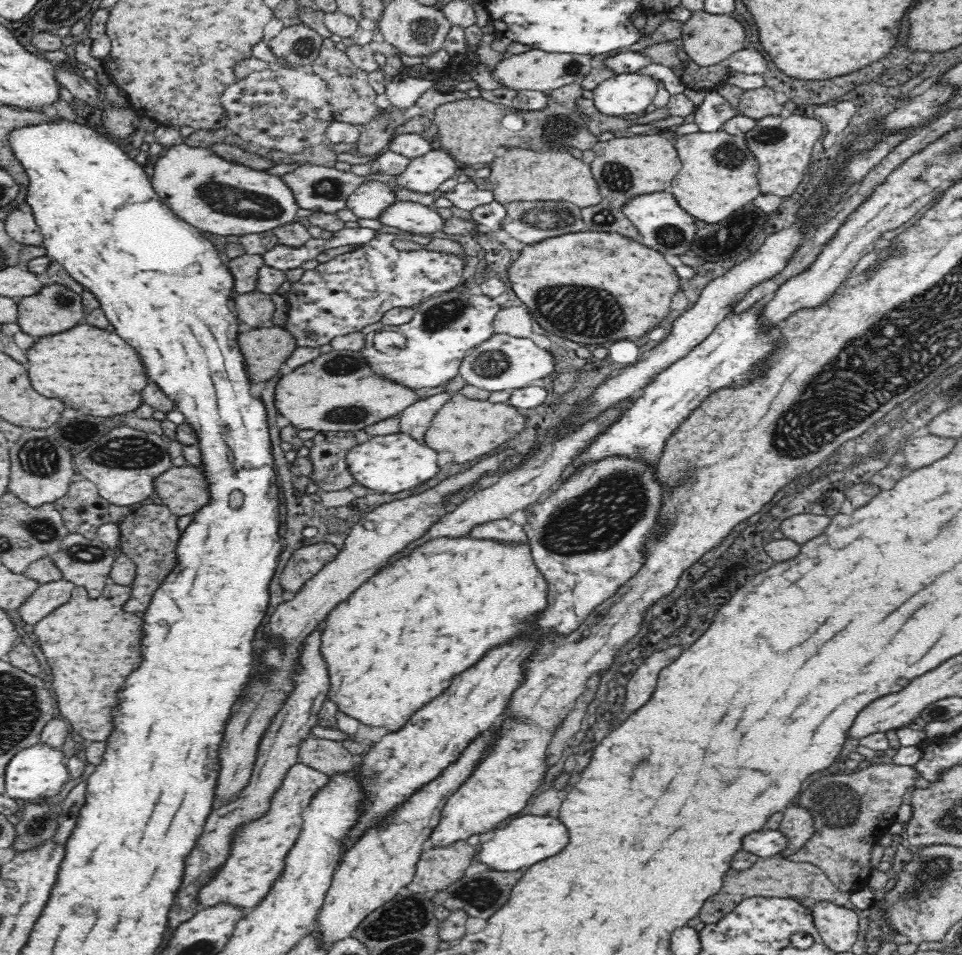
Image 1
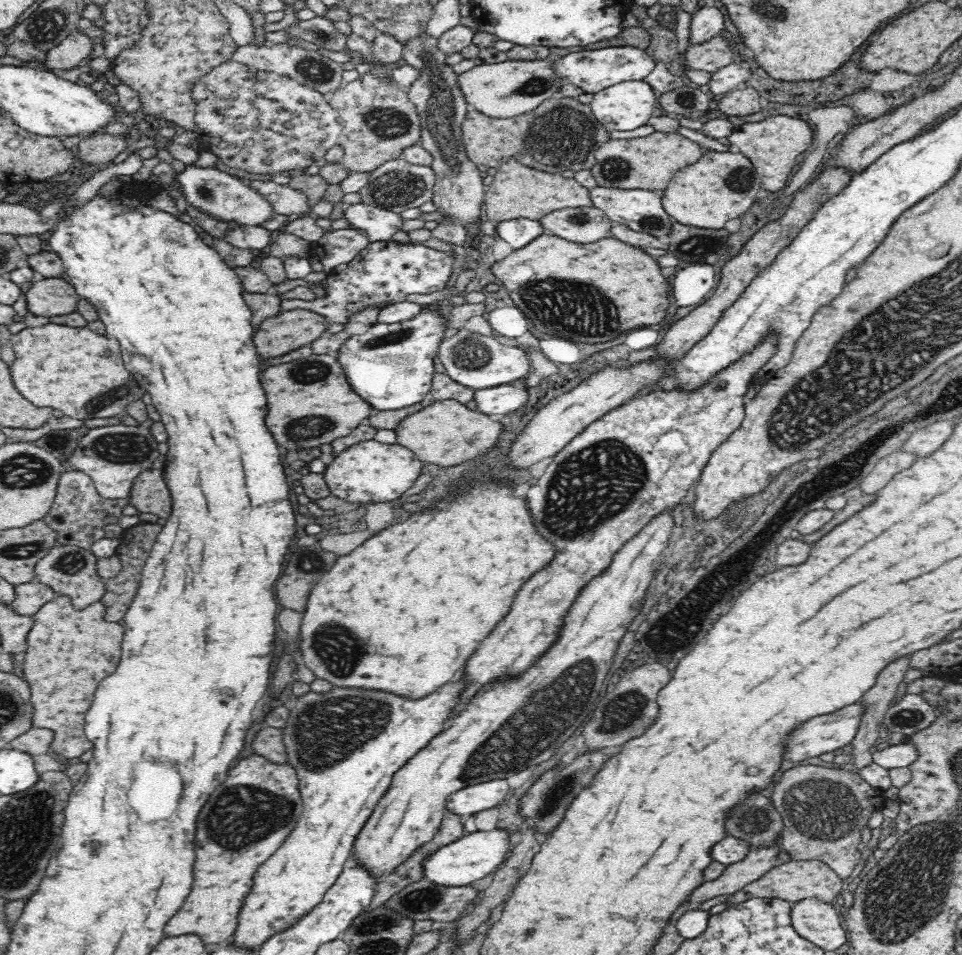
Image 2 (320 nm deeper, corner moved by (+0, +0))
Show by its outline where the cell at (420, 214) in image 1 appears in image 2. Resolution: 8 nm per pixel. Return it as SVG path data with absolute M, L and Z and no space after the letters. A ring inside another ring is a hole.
M357 203L350 205L343 218L349 228L356 229L369 237L369 242L390 241L390 238L402 228L402 218L398 213L385 211L378 207Z

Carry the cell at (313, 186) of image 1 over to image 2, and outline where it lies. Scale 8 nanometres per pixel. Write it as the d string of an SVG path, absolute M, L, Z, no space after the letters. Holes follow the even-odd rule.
M275 179L252 180L247 183L270 203L272 214L282 214L288 217L290 214L299 212L307 215L310 213L306 195L302 195L302 191L292 189L289 185L282 186L276 183Z

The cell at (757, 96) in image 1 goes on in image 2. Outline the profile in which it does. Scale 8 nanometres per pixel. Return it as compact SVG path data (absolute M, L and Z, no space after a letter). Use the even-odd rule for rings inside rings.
M742 87L726 93L718 100L719 112L726 115L747 116L761 110L763 100L756 89Z

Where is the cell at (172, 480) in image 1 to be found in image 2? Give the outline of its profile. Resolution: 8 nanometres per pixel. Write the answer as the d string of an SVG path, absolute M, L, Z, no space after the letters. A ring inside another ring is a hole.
M163 469L141 472L134 479L128 500L140 513L150 513L167 520L173 503L168 485L164 482Z

